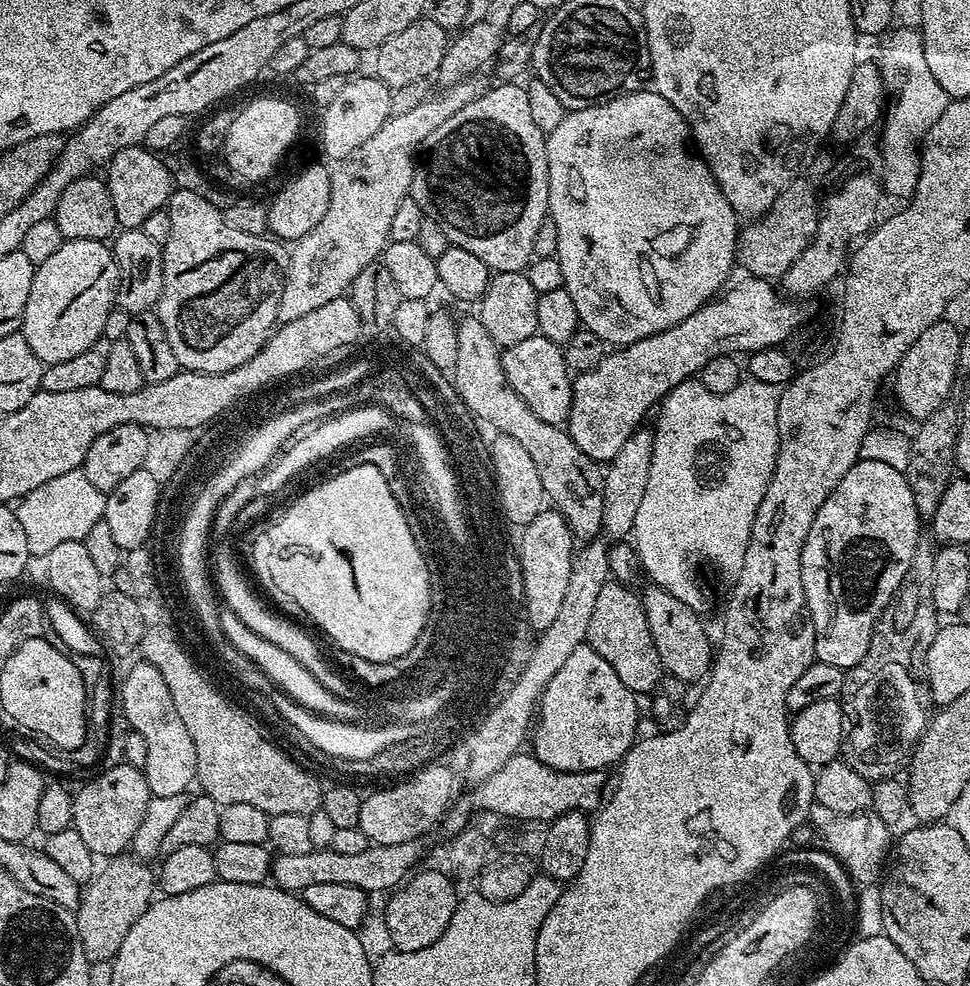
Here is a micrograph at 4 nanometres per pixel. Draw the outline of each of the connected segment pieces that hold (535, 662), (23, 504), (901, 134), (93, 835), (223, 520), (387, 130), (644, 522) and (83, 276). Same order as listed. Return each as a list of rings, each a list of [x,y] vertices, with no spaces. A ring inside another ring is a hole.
[[[597,538],[584,549],[575,553],[570,570],[570,583],[566,586],[566,595],[562,606],[558,610],[554,623],[546,626],[546,630],[539,633],[538,639],[533,643],[530,662],[526,662],[526,670],[522,670],[522,678],[514,682],[514,687],[496,708],[490,709],[484,716],[484,721],[473,734],[468,749],[468,780],[469,785],[480,784],[490,774],[502,770],[510,758],[525,747],[530,736],[530,729],[534,724],[534,717],[538,712],[540,699],[544,697],[546,686],[554,674],[566,663],[566,658],[574,654],[588,639],[590,630],[590,617],[598,599],[602,586],[610,583],[612,571],[608,557],[609,545],[603,544],[603,539]]]
[[[83,467],[70,470],[66,474],[58,474],[58,478],[50,478],[38,490],[30,490],[15,505],[14,511],[18,522],[28,535],[28,550],[33,557],[47,558],[54,546],[61,542],[86,539],[90,530],[104,519],[105,493],[99,492],[86,478]]]
[[[893,27],[883,37],[882,43],[884,45],[880,48],[880,60],[878,59],[880,73],[889,89],[900,89],[896,92],[896,101],[893,104],[891,101],[878,132],[880,182],[887,195],[889,192],[904,202],[914,194],[918,186],[920,149],[926,134],[930,126],[934,126],[934,122],[942,118],[942,110],[946,110],[950,97],[946,90],[942,90],[942,86],[938,86],[934,74],[930,74],[930,66],[926,66],[924,43],[915,27]]]
[[[117,762],[113,768],[98,773],[93,780],[88,780],[80,789],[75,789],[71,827],[76,828],[78,834],[82,834],[82,839],[86,846],[90,846],[93,856],[119,856],[131,845],[152,797],[143,771],[129,764]]]
[[[365,406],[362,408],[351,408],[348,412],[341,412],[335,416],[329,416],[309,427],[299,438],[293,439],[276,457],[275,461],[268,465],[263,472],[255,478],[242,482],[218,506],[216,511],[216,522],[214,525],[217,533],[224,532],[240,515],[240,511],[248,505],[254,498],[259,496],[271,497],[271,492],[276,492],[279,488],[284,488],[296,475],[307,473],[308,468],[314,463],[327,456],[337,455],[339,448],[348,448],[351,444],[359,445],[367,436],[379,436],[388,431],[389,425],[394,421],[391,412],[384,408],[375,406]]]
[[[469,78],[459,80],[456,84],[449,84],[437,98],[430,98],[422,102],[422,106],[414,106],[410,114],[398,114],[389,116],[388,121],[367,142],[362,142],[358,150],[354,150],[352,156],[347,156],[339,161],[331,169],[332,181],[330,182],[329,209],[323,215],[322,220],[308,234],[291,245],[288,258],[288,273],[282,290],[282,302],[278,306],[278,320],[280,324],[288,324],[294,318],[303,318],[318,310],[318,306],[326,306],[334,298],[345,295],[351,289],[354,278],[366,270],[366,266],[377,263],[382,253],[388,247],[390,241],[390,221],[398,207],[398,202],[406,198],[412,190],[412,176],[416,172],[416,161],[420,151],[420,144],[446,118],[458,114],[462,106],[474,102],[478,95],[477,81]]]
[[[689,378],[668,393],[659,405],[660,417],[654,423],[656,438],[654,458],[650,458],[650,478],[630,536],[643,575],[650,576],[655,587],[674,594],[686,602],[686,606],[700,610],[704,604],[704,592],[699,582],[692,580],[692,564],[688,561],[691,556],[705,556],[729,574],[740,571],[754,526],[754,514],[758,514],[758,506],[776,469],[780,445],[780,393],[781,389],[770,386],[770,382],[744,378],[736,389],[716,394],[711,393],[699,379]]]
[[[65,240],[51,258],[36,265],[22,331],[30,350],[45,366],[76,357],[103,337],[107,315],[116,304],[119,281],[111,247],[103,240]]]

